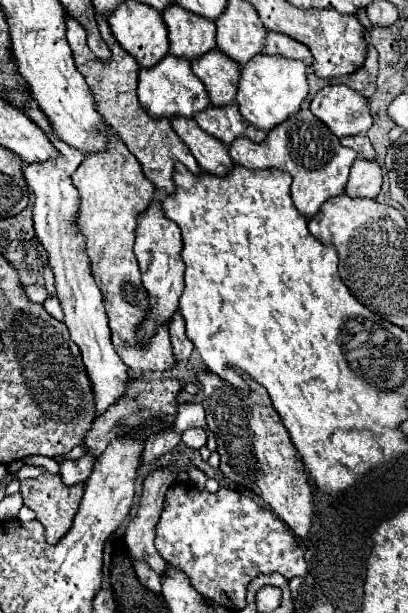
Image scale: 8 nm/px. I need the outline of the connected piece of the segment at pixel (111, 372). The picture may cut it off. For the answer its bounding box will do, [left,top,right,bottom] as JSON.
[20,96,130,416]

